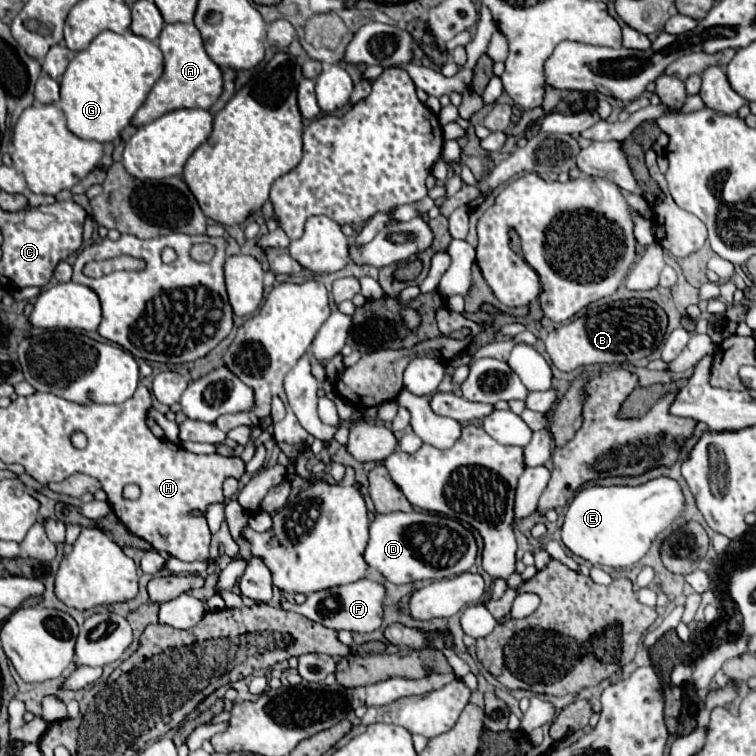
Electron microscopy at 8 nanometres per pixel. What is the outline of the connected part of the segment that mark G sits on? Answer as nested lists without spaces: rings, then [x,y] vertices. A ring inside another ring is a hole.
[[[113,31],[99,33],[91,45],[75,55],[67,71],[61,77],[61,109],[67,117],[67,127],[81,139],[93,139],[99,143],[115,141],[129,125],[135,111],[145,103],[151,87],[163,73],[163,53],[157,43],[125,31],[123,35]]]

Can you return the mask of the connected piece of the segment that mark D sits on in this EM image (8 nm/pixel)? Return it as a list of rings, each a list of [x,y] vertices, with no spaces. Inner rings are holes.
[[[419,511],[375,513],[375,519],[369,523],[369,543],[363,553],[365,563],[395,585],[461,575],[475,563],[475,555],[475,539],[461,523],[437,513]]]

